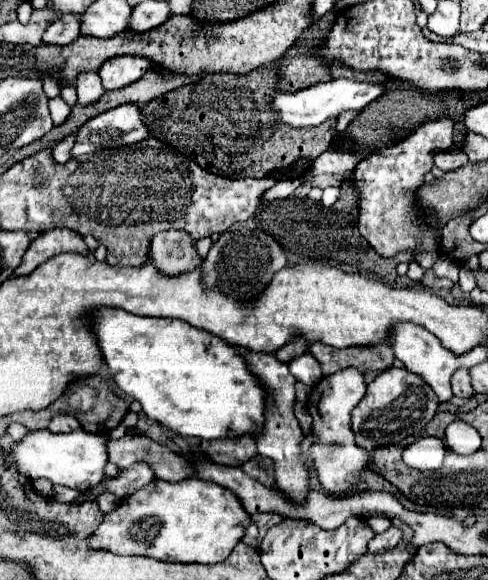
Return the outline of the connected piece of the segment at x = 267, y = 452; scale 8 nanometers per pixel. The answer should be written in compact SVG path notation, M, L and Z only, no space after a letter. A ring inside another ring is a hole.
M246 352L246 360L248 366L254 374L258 374L258 378L264 382L266 390L270 392L270 402L272 406L268 406L266 412L266 424L264 424L264 432L256 438L256 446L258 452L262 456L268 456L274 462L274 480L276 480L276 488L280 492L284 492L284 496L290 502L296 504L304 504L304 498L310 492L310 476L308 476L308 468L304 464L302 452L300 452L300 442L304 440L304 434L300 430L300 424L294 416L294 384L296 378L290 374L288 364L282 364L276 360L274 354L268 352Z

